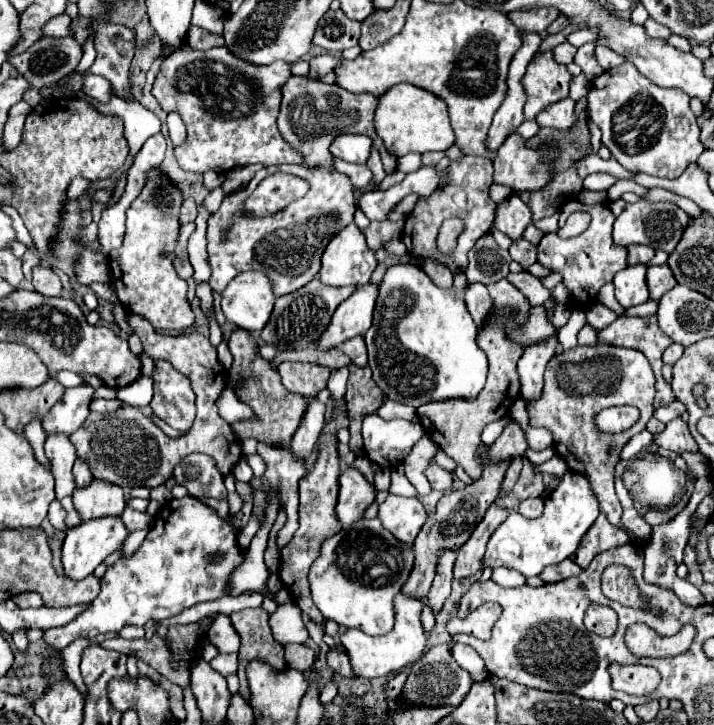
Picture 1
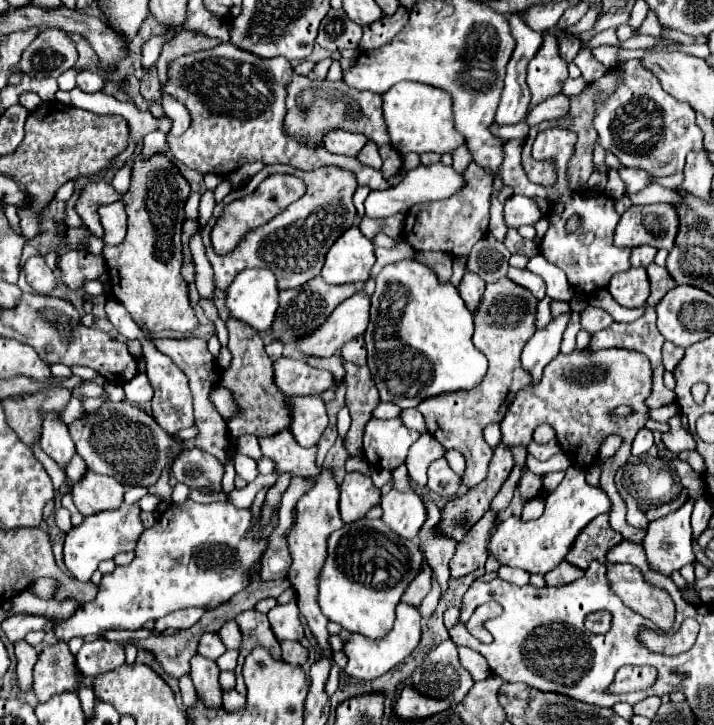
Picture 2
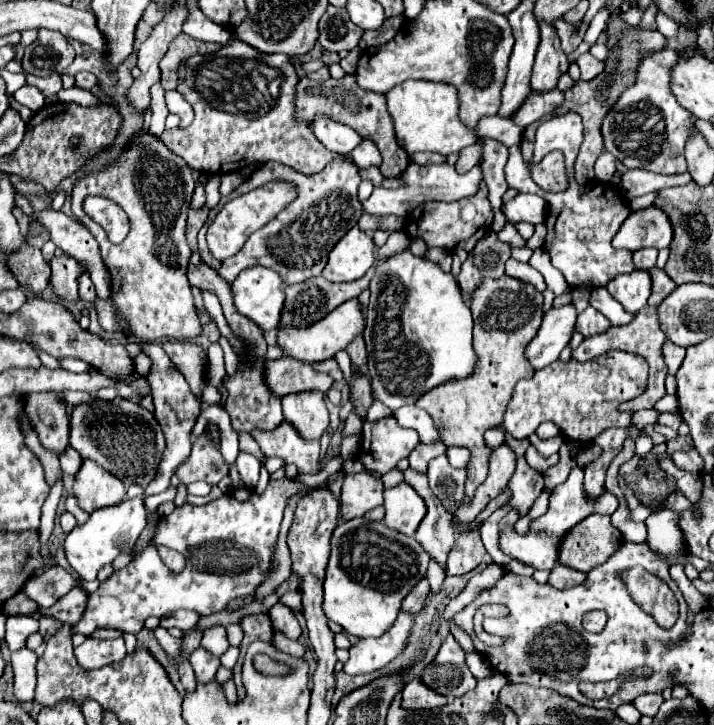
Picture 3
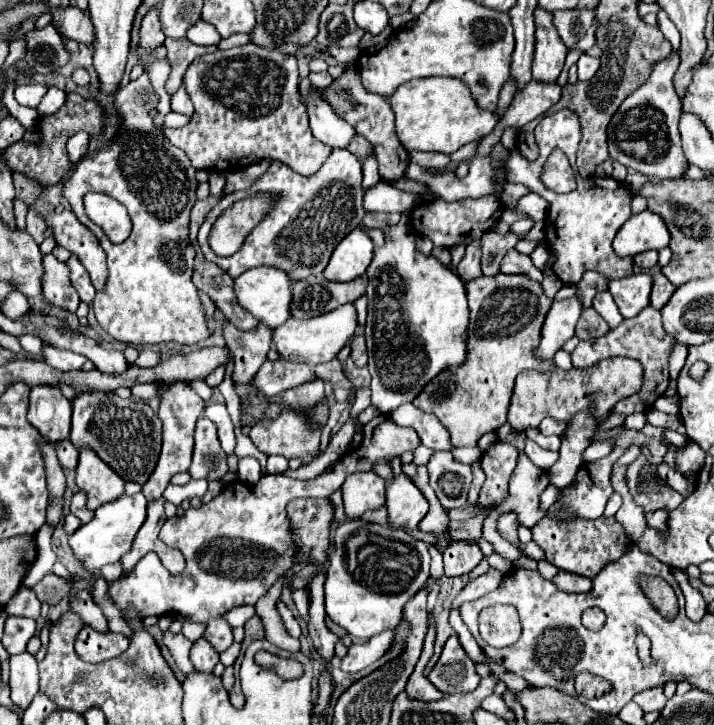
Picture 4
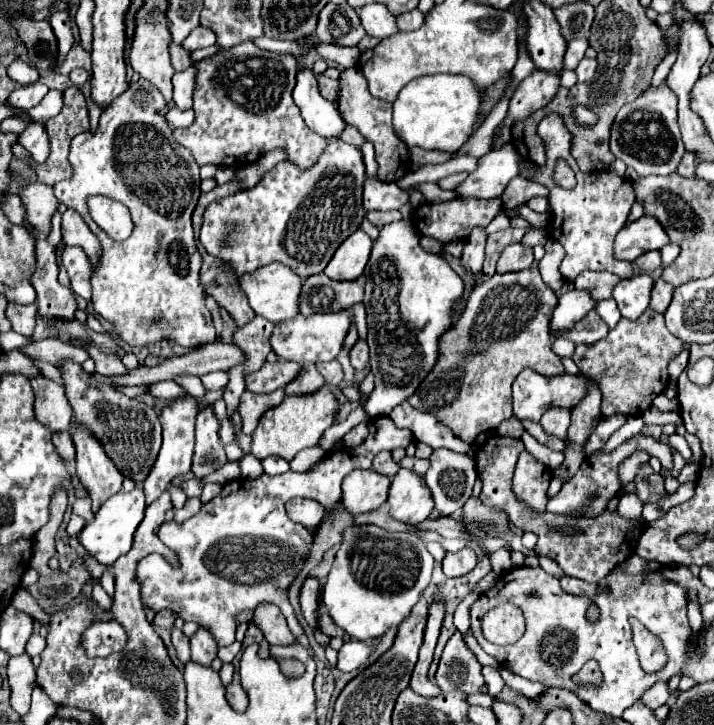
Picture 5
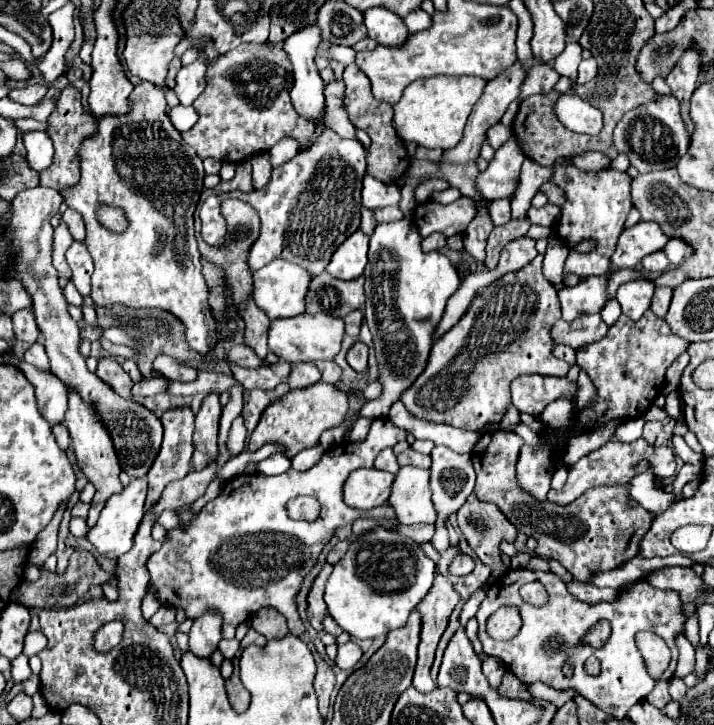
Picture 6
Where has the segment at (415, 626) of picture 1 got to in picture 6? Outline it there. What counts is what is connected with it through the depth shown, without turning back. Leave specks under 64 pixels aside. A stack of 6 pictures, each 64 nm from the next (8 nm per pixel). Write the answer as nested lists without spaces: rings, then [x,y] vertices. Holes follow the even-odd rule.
[[[348,642],[344,646],[338,646],[338,656],[336,656],[336,664],[344,670],[354,668],[354,664],[362,658],[362,648],[356,646],[354,642]]]

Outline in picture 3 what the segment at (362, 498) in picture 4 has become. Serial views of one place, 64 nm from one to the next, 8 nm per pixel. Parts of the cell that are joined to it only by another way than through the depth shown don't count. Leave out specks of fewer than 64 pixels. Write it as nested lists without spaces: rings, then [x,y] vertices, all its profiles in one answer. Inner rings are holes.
[[[370,472],[346,474],[342,484],[342,516],[344,520],[360,518],[368,510],[382,506],[384,484]]]

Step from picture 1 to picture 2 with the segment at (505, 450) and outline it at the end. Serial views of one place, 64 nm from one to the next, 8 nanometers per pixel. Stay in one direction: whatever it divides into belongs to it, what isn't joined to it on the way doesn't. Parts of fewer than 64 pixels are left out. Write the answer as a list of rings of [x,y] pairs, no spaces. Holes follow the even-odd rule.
[[[608,348],[600,352],[588,352],[588,350],[574,350],[572,354],[558,354],[542,372],[540,382],[524,386],[518,396],[508,406],[508,412],[504,420],[500,422],[502,428],[502,444],[506,446],[528,446],[536,426],[550,424],[556,430],[556,438],[570,458],[574,466],[588,468],[594,462],[598,462],[598,448],[600,442],[608,434],[620,434],[622,446],[620,450],[604,460],[602,464],[602,480],[600,488],[610,496],[612,500],[612,512],[610,512],[610,526],[618,530],[626,540],[642,542],[646,536],[646,530],[632,528],[626,522],[626,504],[620,498],[614,476],[620,466],[624,466],[630,460],[630,448],[636,432],[646,424],[648,420],[648,408],[644,400],[648,398],[652,388],[652,370],[648,364],[648,358],[634,350],[620,350],[620,348]],[[620,404],[626,404],[632,408],[630,416],[612,416],[612,410]]]

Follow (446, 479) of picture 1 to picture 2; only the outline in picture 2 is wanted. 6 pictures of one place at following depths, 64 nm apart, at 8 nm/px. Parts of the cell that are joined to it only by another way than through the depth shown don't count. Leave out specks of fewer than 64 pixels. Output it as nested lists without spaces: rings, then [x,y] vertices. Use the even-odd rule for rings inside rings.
[[[438,458],[436,462],[430,464],[428,468],[428,488],[446,498],[446,500],[452,500],[458,496],[458,488],[462,484],[462,478],[448,466],[446,458]]]

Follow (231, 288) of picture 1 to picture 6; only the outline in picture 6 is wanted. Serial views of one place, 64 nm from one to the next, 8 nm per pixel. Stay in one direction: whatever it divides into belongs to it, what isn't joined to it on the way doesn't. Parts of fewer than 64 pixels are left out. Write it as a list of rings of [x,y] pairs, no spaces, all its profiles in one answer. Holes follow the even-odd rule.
[[[272,260],[264,268],[254,272],[254,300],[256,304],[268,314],[270,320],[276,318],[292,318],[306,312],[306,292],[308,284],[312,280],[312,274],[304,268],[298,268],[296,264],[288,264],[288,260]]]

